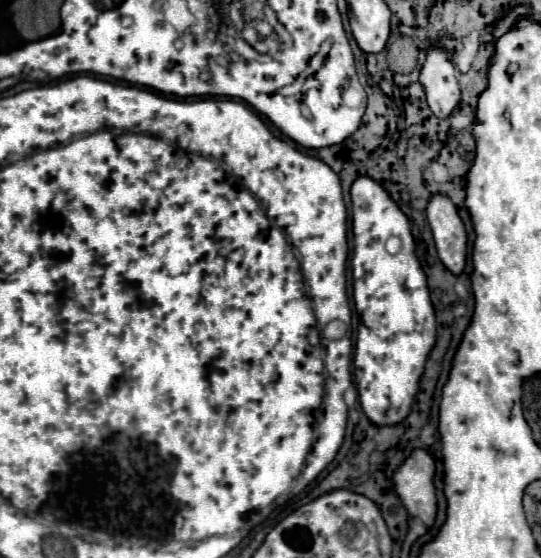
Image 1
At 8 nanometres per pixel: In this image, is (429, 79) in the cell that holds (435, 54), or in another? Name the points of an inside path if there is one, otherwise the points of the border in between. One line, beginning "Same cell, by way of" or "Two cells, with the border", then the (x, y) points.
Same cell, by way of (433, 67)

